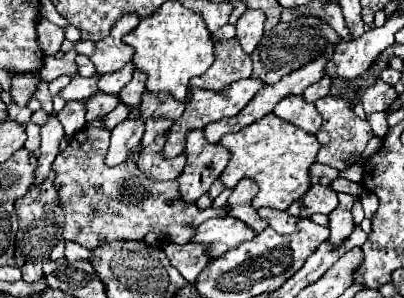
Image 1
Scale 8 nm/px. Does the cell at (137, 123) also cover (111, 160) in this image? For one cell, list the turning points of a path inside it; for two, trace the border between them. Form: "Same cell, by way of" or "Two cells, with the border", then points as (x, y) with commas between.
Same cell, by way of (118, 145)

